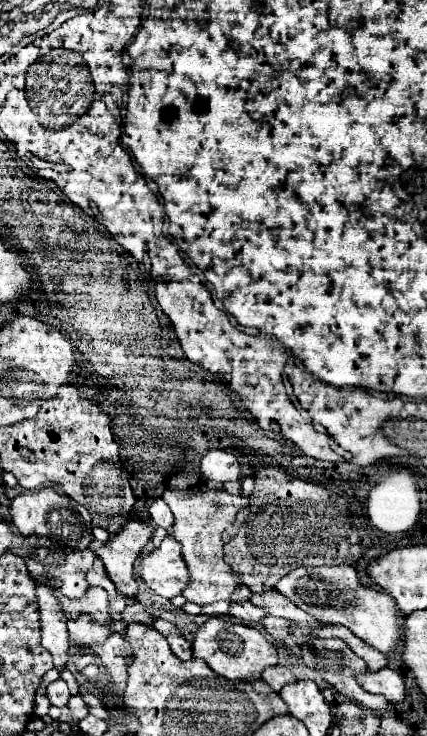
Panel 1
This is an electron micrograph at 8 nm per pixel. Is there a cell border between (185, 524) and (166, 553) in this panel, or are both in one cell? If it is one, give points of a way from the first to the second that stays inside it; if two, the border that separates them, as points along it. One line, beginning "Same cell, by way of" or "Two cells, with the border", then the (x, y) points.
Two cells, with the border (170, 533), (181, 545), (181, 554), (189, 571), (188, 584), (182, 594)

